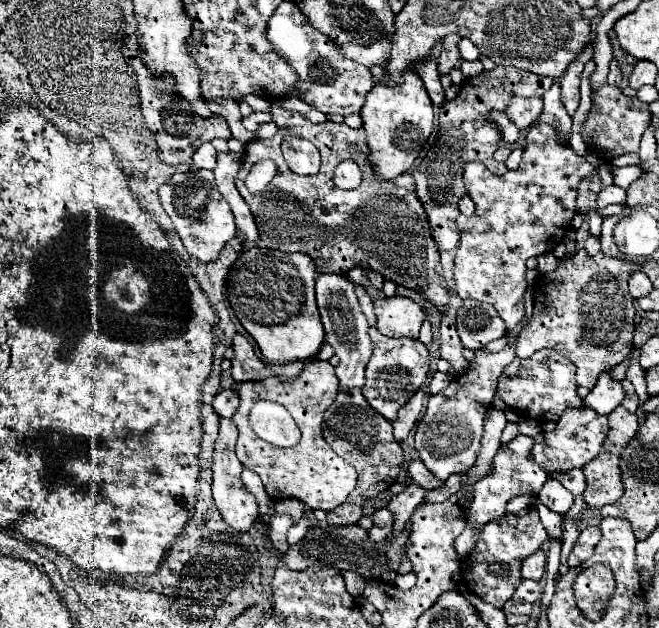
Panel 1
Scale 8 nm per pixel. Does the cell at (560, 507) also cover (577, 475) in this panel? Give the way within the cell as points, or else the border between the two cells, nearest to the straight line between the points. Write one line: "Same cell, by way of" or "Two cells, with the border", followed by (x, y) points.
Two cells, with the border (550, 476), (561, 482), (575, 497)

